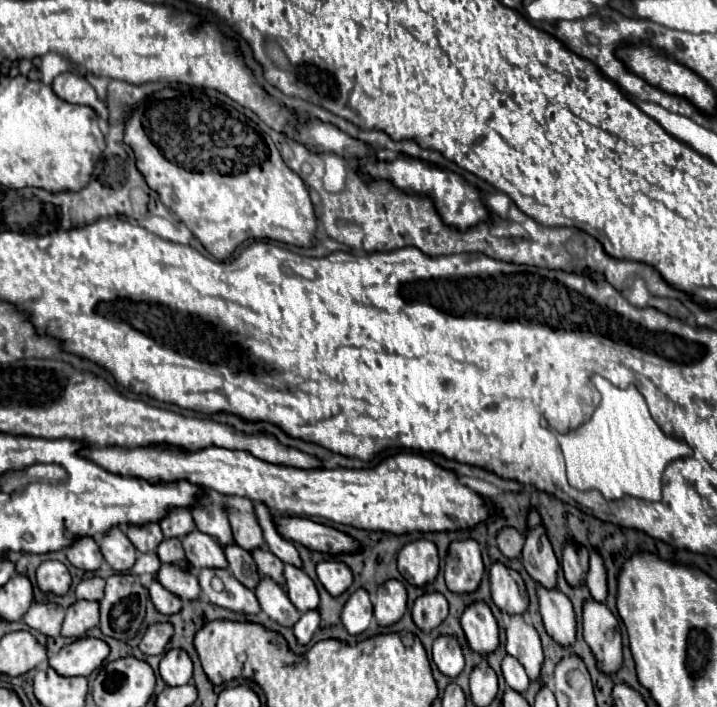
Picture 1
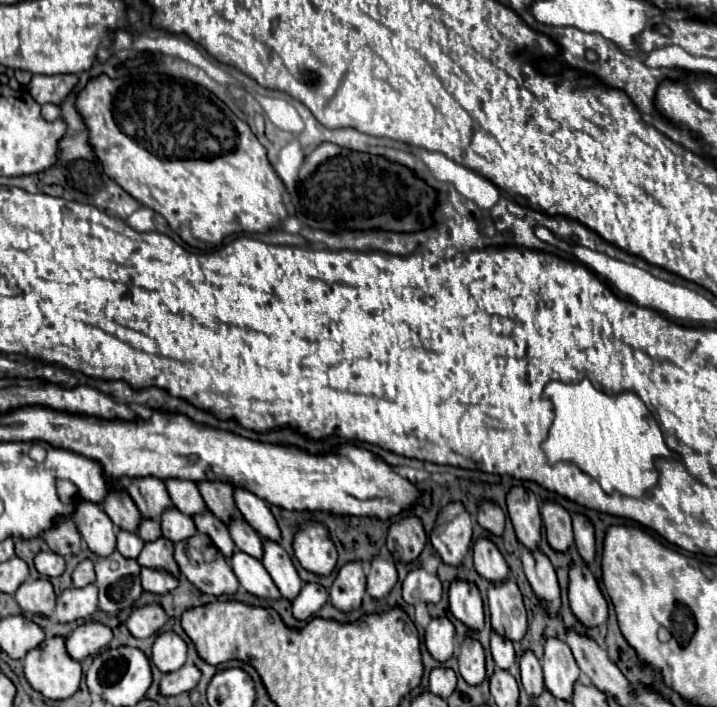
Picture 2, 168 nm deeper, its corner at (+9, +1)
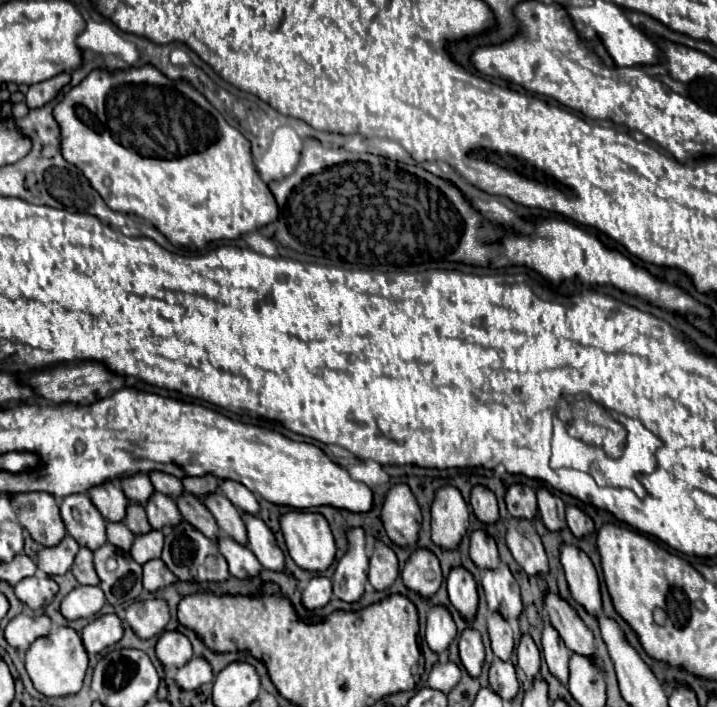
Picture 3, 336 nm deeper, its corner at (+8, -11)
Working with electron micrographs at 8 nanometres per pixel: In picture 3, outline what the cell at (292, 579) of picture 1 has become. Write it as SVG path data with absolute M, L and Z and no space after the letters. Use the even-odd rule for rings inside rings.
M242 512L242 520L248 532L248 548L258 562L268 570L284 570L284 552L278 548L272 530L256 514Z

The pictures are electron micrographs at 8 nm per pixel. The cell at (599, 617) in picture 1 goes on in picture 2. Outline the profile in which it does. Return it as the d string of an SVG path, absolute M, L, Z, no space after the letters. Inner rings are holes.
M583 562L571 566L569 604L575 618L587 628L595 628L607 622L607 602L597 586L595 576Z

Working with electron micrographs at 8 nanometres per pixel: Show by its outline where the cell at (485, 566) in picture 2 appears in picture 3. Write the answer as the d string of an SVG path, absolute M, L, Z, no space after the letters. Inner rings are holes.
M474 530L470 534L470 558L478 568L496 568L500 564L496 542L484 530Z

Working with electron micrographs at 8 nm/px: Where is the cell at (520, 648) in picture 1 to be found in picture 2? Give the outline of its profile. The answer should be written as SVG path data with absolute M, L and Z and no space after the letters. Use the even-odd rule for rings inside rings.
M507 580L499 586L489 586L489 610L493 630L519 644L527 632L527 616L523 606L523 596L513 580Z

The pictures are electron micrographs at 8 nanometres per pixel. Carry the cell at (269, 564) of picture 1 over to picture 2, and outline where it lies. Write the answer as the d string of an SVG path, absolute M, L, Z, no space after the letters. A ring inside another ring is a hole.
M237 514L233 518L233 522L229 524L229 532L231 532L231 538L233 538L237 550L261 560L261 552L263 552L261 536L241 518L241 514Z

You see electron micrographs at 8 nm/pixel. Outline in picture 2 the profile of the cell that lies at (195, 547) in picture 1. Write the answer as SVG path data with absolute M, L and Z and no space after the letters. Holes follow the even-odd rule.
M169 508L169 510L163 512L161 530L163 530L163 536L167 540L171 540L171 542L187 540L189 536L195 536L197 534L197 528L193 524L193 518L181 514L177 508Z

